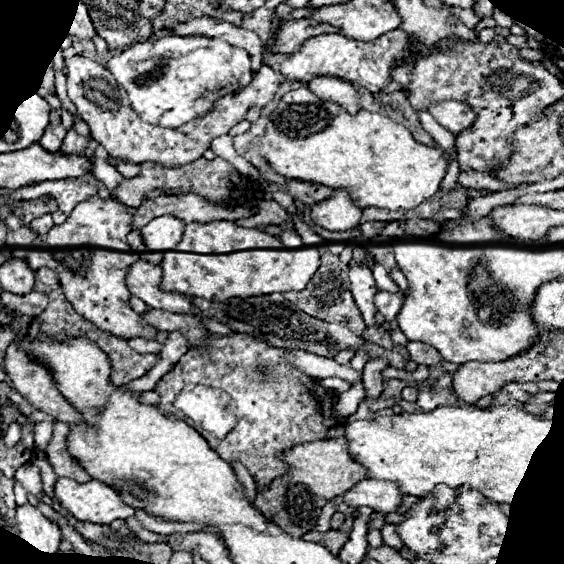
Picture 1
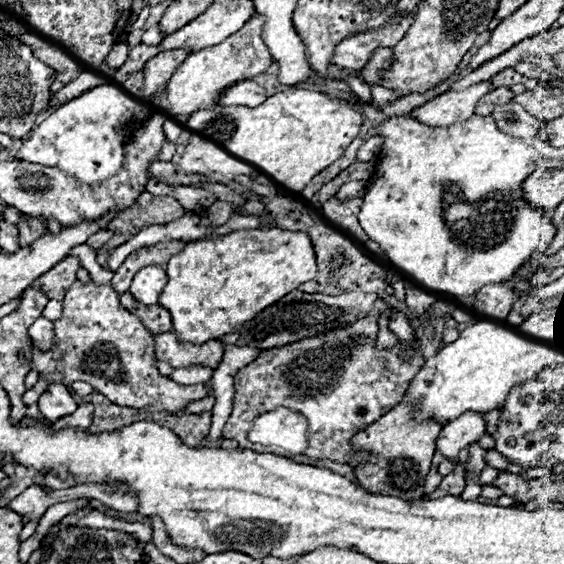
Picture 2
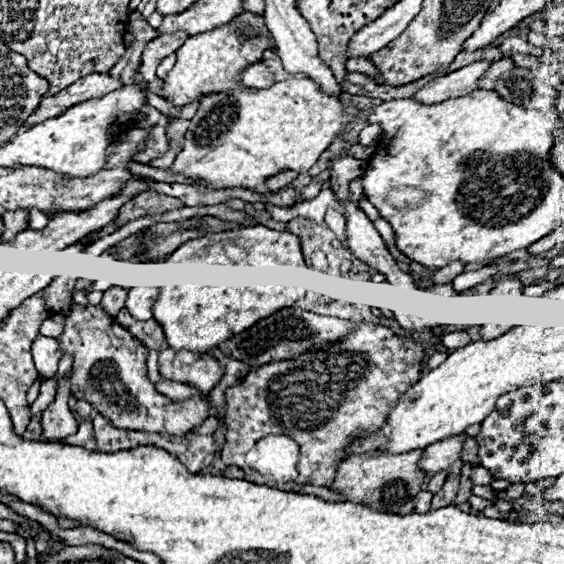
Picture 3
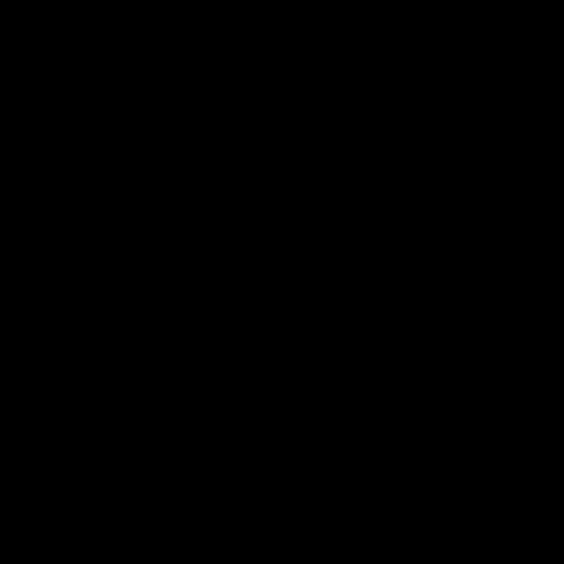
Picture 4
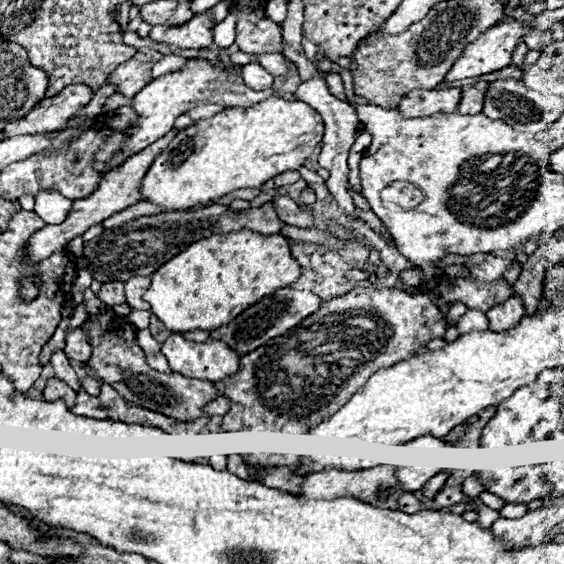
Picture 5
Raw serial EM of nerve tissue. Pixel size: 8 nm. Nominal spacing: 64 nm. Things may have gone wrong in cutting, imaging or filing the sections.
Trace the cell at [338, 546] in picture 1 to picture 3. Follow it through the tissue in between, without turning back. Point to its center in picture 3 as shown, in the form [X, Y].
[445, 496]

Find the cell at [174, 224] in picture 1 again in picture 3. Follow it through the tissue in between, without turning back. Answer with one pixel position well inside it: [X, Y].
[140, 298]

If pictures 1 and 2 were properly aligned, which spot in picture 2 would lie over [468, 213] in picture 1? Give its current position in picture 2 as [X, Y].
[401, 130]

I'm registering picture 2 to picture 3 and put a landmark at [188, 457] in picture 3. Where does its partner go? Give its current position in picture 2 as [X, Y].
[187, 431]

